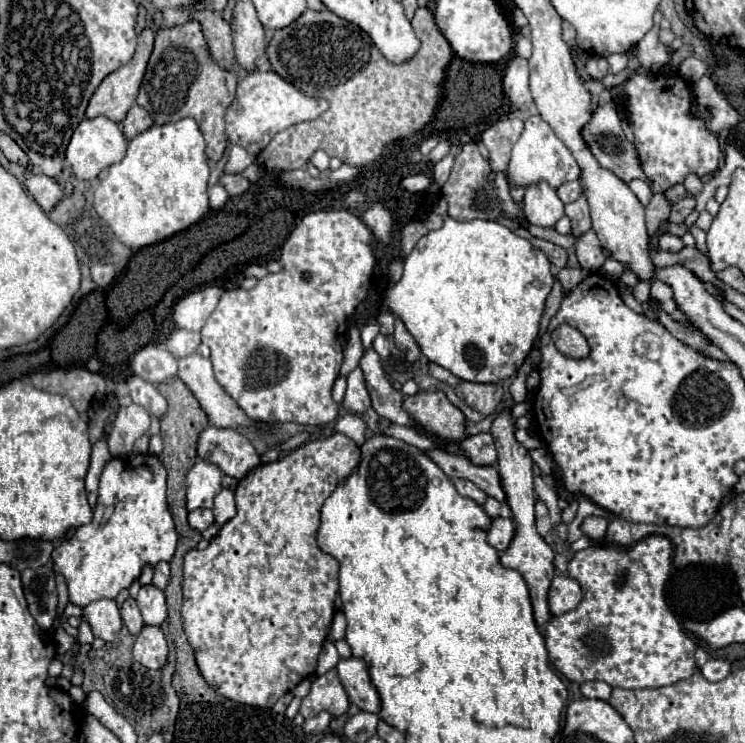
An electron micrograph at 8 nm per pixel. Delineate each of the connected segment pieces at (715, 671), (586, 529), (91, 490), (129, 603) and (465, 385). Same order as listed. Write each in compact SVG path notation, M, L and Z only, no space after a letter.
M709 659L703 667L701 667L701 673L707 681L711 683L717 683L717 681L723 681L727 675L729 675L729 663L725 659Z
M589 517L589 519L585 519L585 523L581 525L581 529L583 529L583 533L585 533L589 539L599 541L599 539L605 537L607 525L609 525L609 523L607 523L607 519L603 519L603 517Z
M99 439L99 441L93 445L91 465L89 465L89 471L87 471L87 499L89 499L91 509L97 505L97 487L99 487L99 477L101 477L101 471L103 471L105 463L107 463L109 459L111 459L111 455L109 455L107 443L105 443L105 439Z
M129 597L129 599L123 603L123 607L121 607L121 619L123 619L125 627L129 629L129 633L131 633L133 637L137 637L137 635L141 633L141 629L143 629L143 617L141 617L141 613L139 613L139 607L137 607L135 599Z
M435 363L429 365L429 373L431 373L435 379L439 379L439 381L451 385L451 387L455 389L457 397L463 397L463 401L465 401L471 409L475 409L475 411L479 411L479 413L483 413L483 415L495 413L495 409L499 407L499 403L501 403L501 399L503 399L503 389L501 389L499 385L483 385L483 383L463 381L463 379L451 375L447 369L443 369L443 367L435 365Z

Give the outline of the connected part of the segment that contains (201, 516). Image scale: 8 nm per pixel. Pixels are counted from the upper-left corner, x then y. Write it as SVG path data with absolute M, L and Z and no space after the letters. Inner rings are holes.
M195 509L189 513L189 525L203 533L207 527L213 525L213 511L211 509Z

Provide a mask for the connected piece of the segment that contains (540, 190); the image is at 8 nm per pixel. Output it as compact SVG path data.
M545 181L529 185L523 197L523 211L525 219L531 225L539 227L553 227L563 217L563 203L557 197L555 189L549 187Z

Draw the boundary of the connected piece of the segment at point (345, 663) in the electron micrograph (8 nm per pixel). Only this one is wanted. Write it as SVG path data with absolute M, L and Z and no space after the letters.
M355 657L341 659L339 665L337 665L337 671L339 671L341 685L345 687L351 703L355 703L361 711L379 713L381 699L379 699L375 685L371 683L365 661L355 659Z

